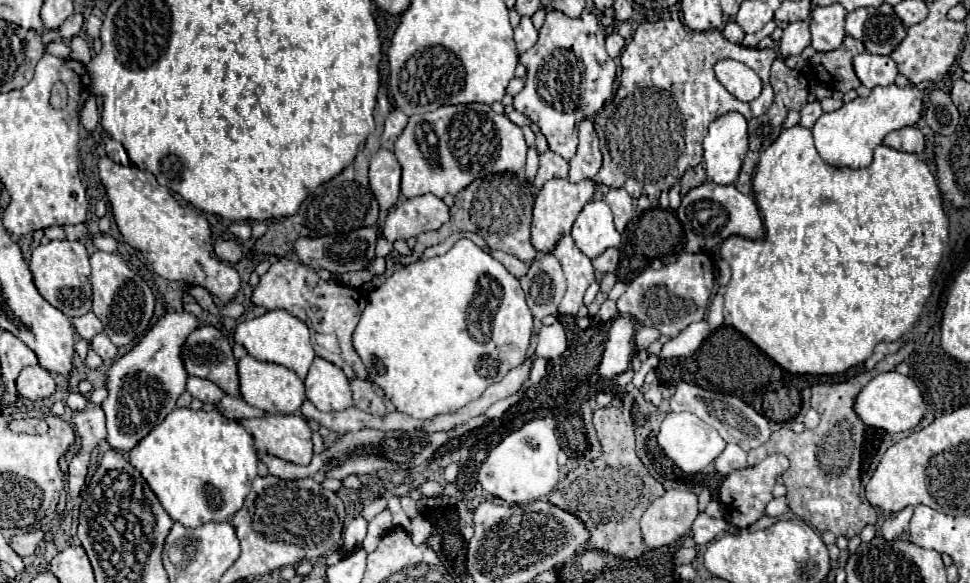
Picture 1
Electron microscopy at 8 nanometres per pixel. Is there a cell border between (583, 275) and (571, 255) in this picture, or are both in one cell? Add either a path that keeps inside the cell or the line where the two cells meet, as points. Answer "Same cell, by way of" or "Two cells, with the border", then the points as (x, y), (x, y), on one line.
Same cell, by way of (573, 266)

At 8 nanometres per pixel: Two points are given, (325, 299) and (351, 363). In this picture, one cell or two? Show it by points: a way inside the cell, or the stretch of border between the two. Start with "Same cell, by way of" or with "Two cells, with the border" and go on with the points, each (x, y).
Same cell, by way of (343, 331)

